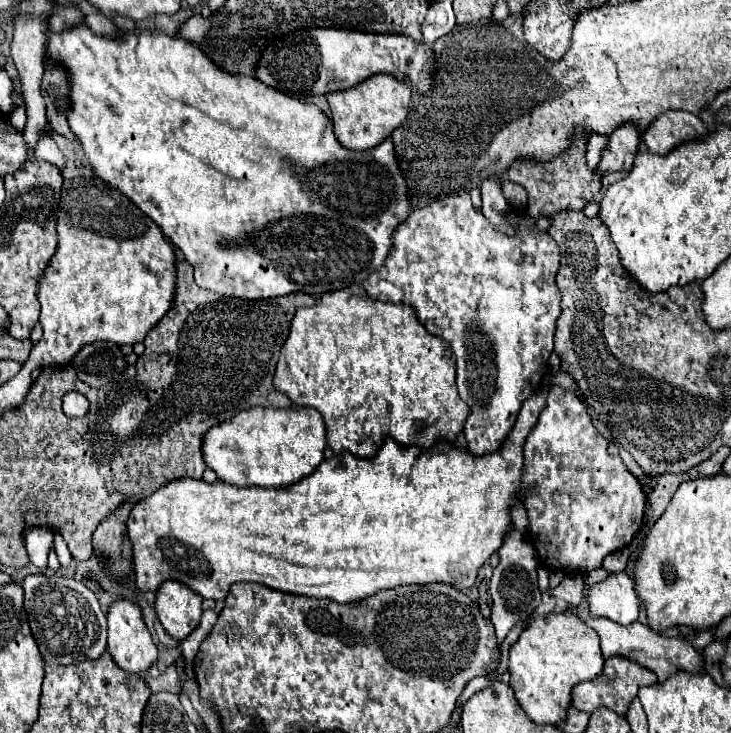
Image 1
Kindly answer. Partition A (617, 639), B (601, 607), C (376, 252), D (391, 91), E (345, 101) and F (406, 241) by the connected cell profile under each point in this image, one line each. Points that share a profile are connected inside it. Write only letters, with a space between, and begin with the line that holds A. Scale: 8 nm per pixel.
A
B
C
D E
F

